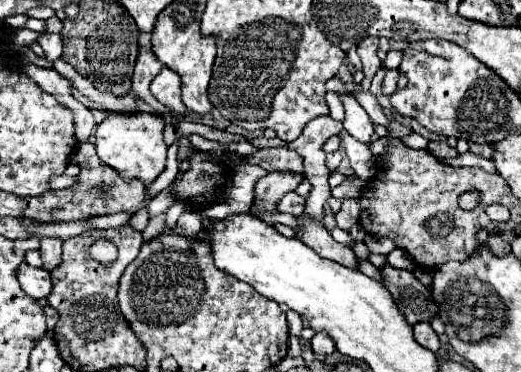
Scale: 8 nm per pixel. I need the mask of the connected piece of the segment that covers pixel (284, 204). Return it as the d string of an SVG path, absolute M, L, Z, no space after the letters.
M291 192L291 194L285 194L285 196L277 202L277 212L287 212L287 214L291 214L291 216L299 216L299 214L303 212L303 204L305 204L305 200L303 200L299 194Z

